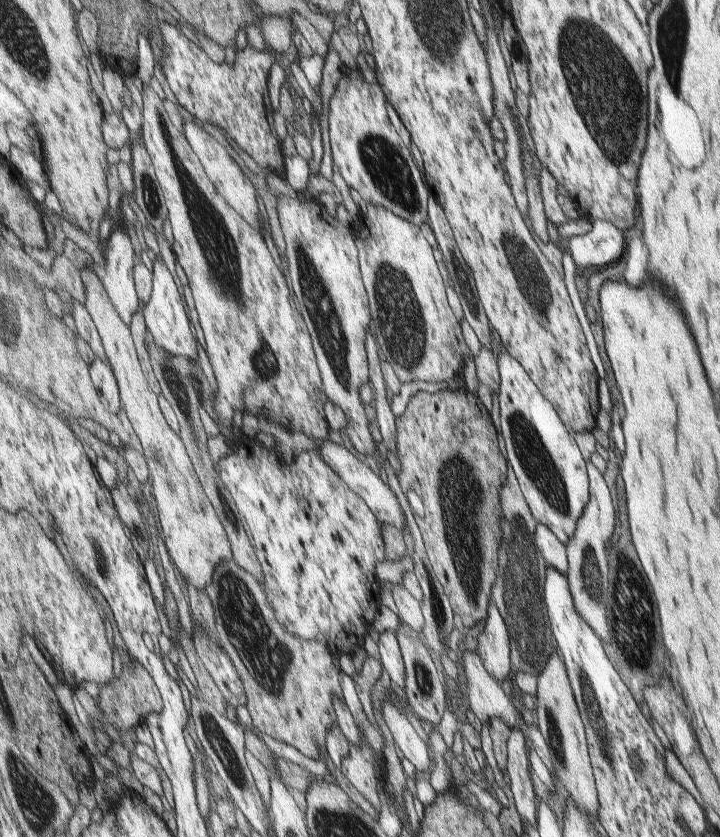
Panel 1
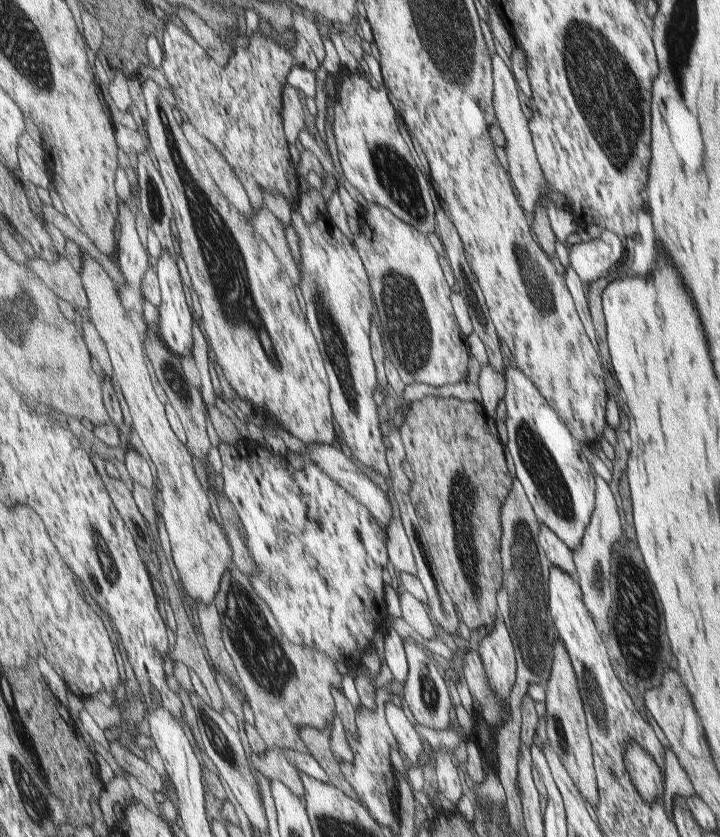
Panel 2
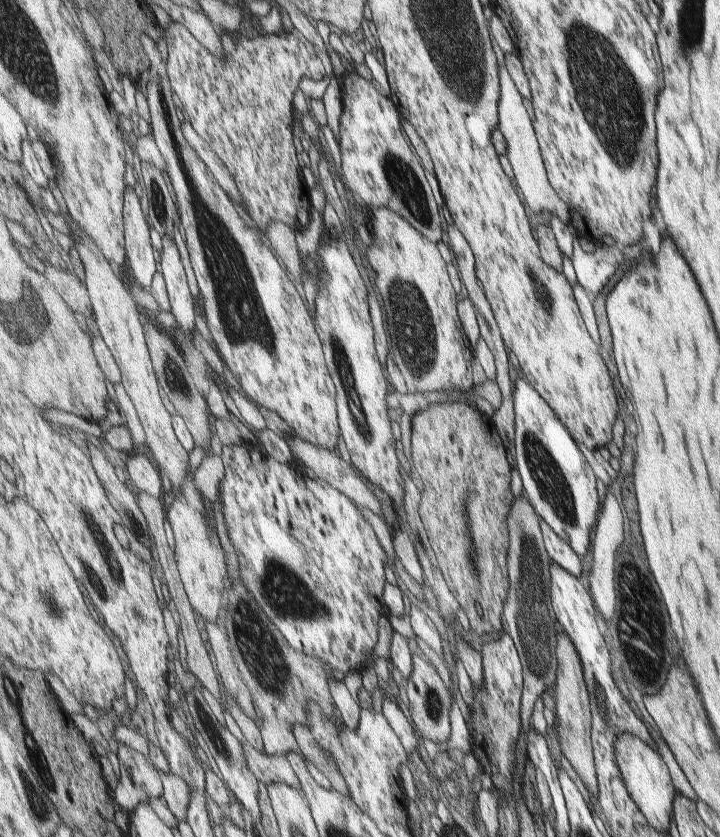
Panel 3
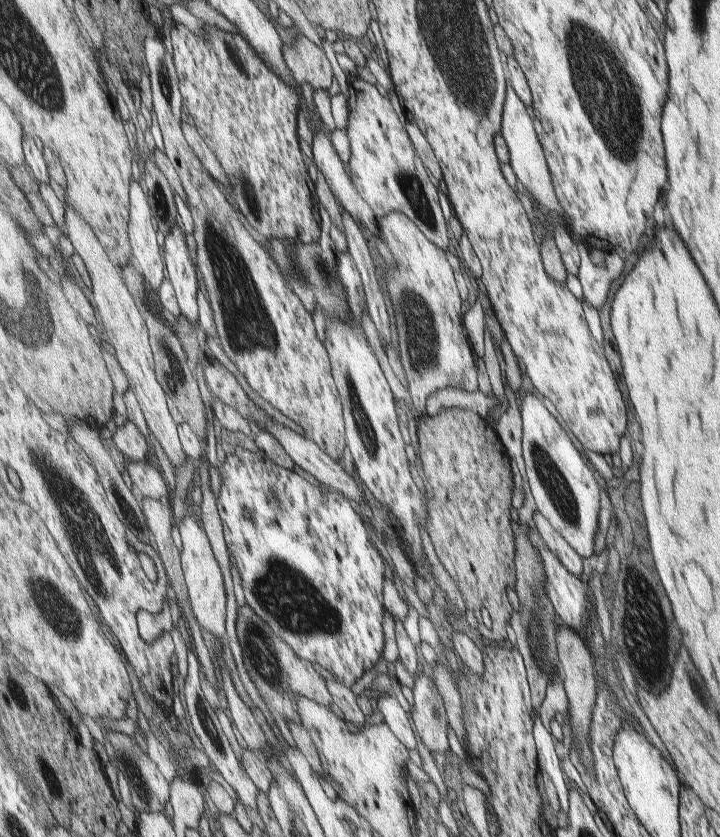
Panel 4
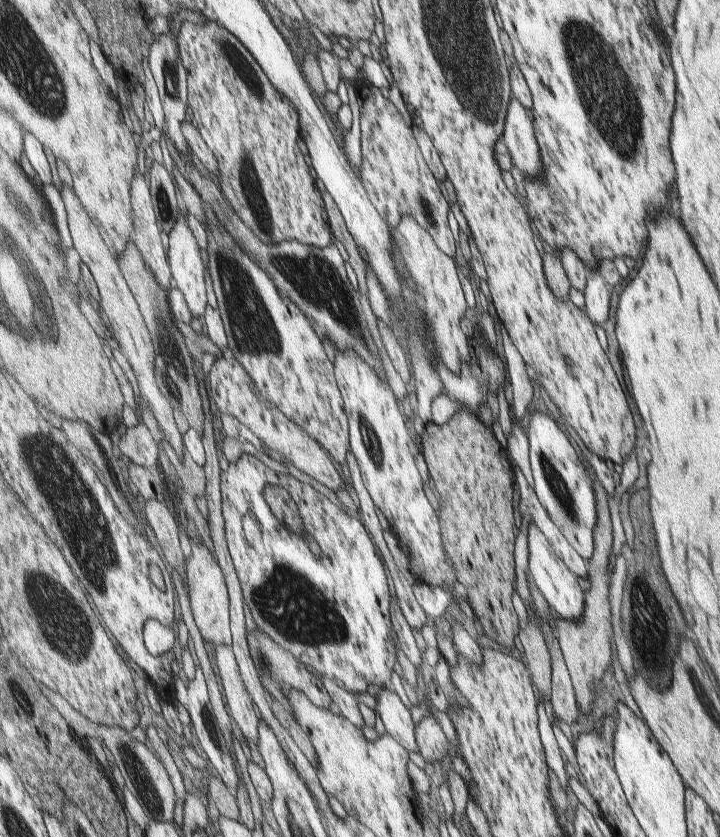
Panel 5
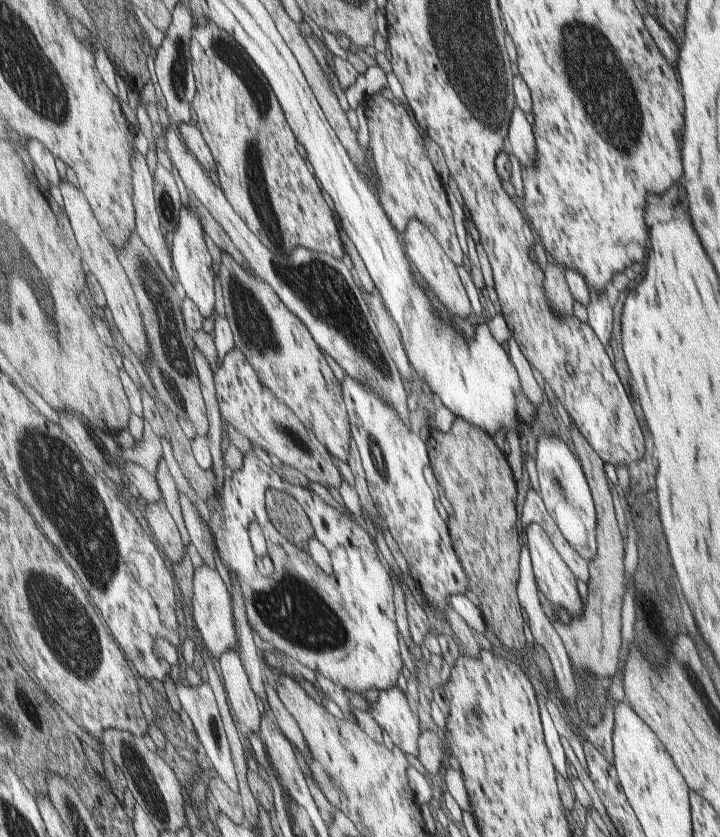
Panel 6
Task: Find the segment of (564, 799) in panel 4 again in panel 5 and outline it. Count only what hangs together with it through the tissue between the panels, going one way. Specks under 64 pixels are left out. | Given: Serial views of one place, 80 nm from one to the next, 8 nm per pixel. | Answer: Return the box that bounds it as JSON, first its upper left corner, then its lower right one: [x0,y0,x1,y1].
[538,703,570,790]

